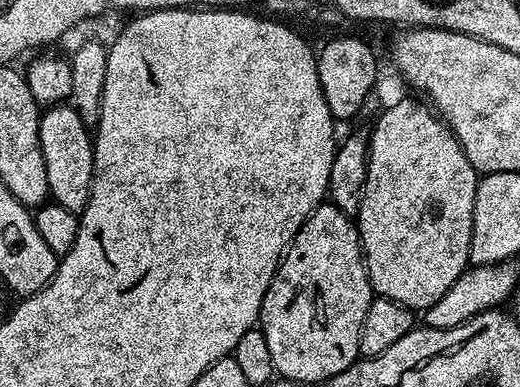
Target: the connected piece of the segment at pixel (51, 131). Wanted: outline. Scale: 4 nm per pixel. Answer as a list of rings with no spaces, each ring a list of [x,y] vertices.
[[[66,102],[47,107],[41,117],[40,142],[53,203],[81,213],[88,202],[94,181],[94,141],[91,129]]]

